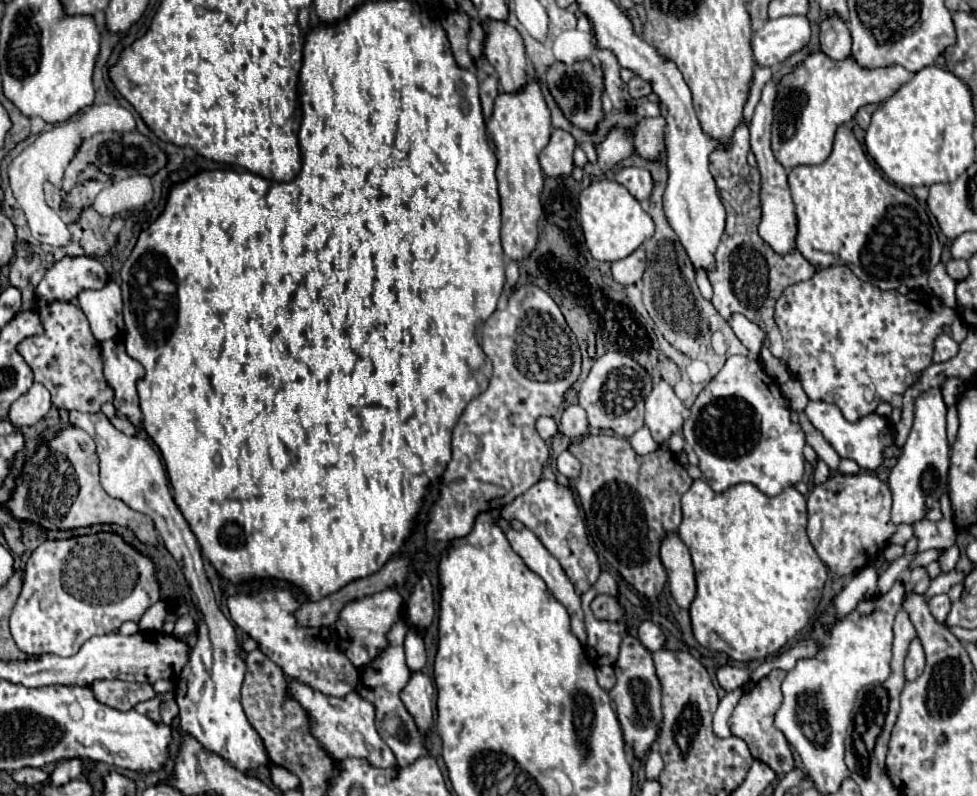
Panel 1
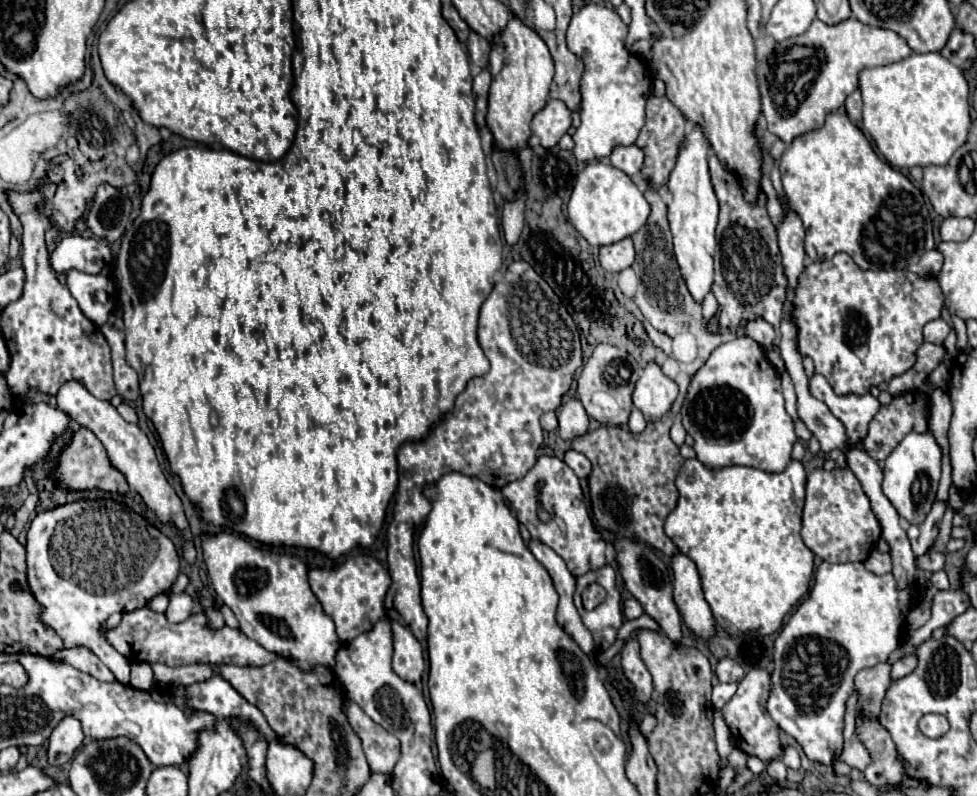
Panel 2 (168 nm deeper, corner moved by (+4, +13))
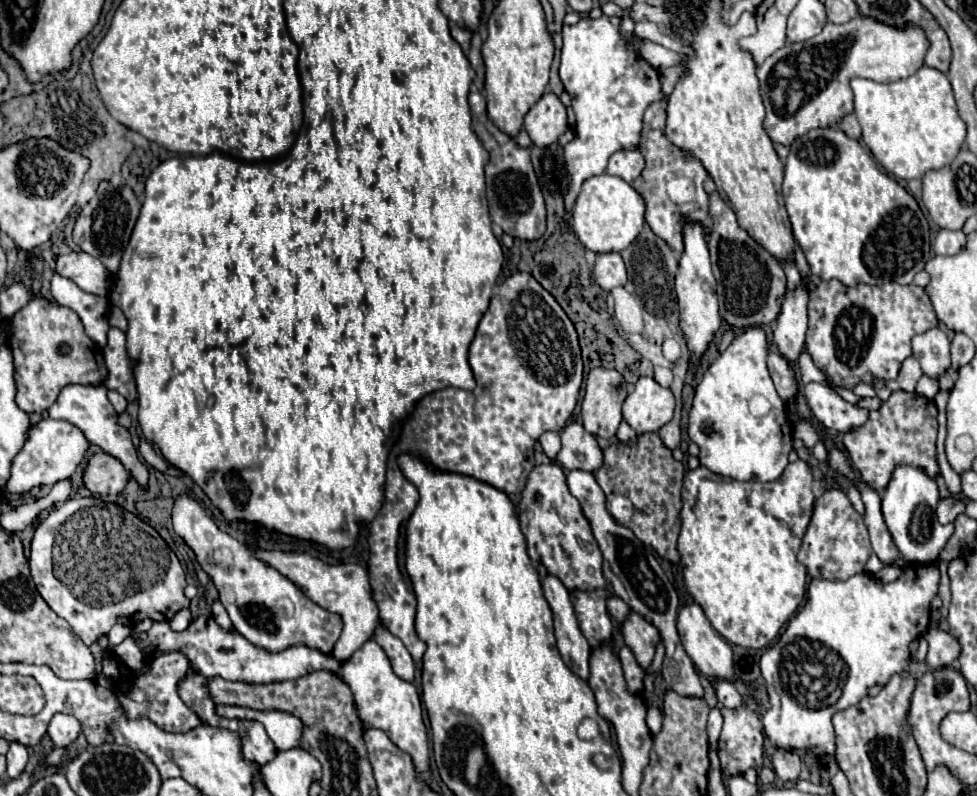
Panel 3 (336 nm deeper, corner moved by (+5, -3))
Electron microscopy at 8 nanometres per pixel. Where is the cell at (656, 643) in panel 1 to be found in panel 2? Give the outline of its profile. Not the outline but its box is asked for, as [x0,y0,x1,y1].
[623,598,643,620]

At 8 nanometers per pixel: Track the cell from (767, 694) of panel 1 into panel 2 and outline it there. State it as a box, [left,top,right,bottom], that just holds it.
[723,668,783,764]

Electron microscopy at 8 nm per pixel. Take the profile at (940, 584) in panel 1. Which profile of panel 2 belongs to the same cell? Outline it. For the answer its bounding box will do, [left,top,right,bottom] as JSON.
[915,551,945,573]

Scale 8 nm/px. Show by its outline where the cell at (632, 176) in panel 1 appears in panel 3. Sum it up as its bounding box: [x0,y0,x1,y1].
[608,150,644,182]

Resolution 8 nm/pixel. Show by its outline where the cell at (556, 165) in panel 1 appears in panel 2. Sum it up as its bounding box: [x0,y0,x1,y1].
[531,100,571,148]

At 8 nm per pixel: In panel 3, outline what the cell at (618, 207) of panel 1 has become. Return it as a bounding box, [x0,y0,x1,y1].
[572,174,644,252]

